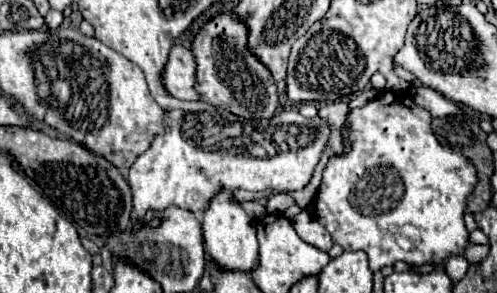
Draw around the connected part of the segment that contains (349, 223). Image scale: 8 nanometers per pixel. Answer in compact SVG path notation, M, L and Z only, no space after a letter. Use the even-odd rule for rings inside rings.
M382 92L364 106L348 112L346 130L352 148L342 156L330 156L322 172L322 182L312 202L312 214L330 232L334 244L340 244L344 250L364 250L370 260L370 270L382 270L398 260L408 264L444 262L450 256L462 256L470 244L470 232L464 226L464 212L466 200L478 184L476 168L462 154L444 148L432 134L430 122L430 112L418 106L408 92ZM404 224L420 228L420 244L414 250L400 248L396 240L396 234Z

